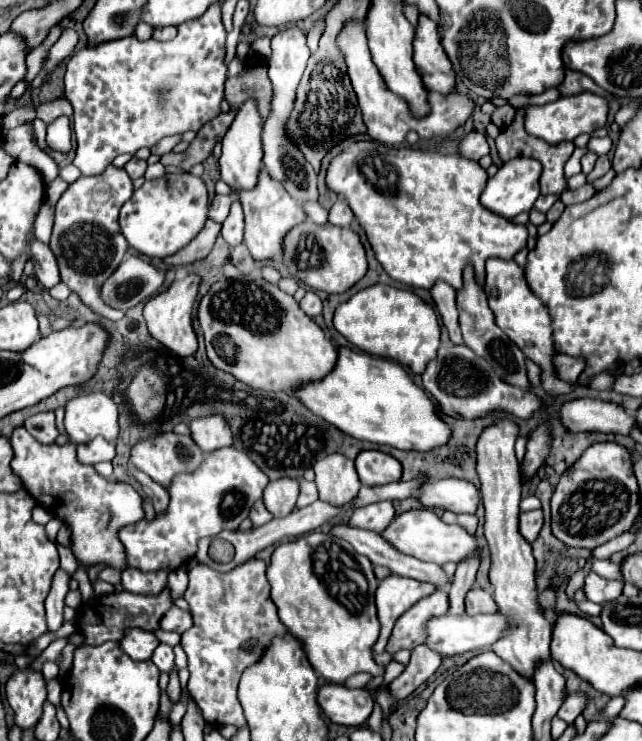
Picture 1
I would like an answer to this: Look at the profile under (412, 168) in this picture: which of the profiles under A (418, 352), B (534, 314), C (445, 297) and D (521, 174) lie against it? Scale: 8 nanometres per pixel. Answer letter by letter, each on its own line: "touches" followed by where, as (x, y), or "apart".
A: touches (407, 287)
B: touches (487, 260)
C: touches (444, 282)
D: touches (488, 208)

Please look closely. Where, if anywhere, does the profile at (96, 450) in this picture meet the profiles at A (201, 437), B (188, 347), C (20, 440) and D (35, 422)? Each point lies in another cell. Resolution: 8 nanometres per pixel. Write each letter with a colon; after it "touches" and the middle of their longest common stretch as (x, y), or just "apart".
A: apart
B: apart
C: touches (79, 460)
D: apart

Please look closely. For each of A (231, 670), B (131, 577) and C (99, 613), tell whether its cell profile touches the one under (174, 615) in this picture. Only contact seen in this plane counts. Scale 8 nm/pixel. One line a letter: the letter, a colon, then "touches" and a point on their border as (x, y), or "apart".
A: touches (192, 622)
B: apart
C: touches (163, 616)

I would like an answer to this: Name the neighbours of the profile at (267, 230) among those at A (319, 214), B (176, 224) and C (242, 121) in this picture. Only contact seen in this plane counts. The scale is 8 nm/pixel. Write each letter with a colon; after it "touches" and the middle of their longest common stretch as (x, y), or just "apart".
A: touches (304, 211)
B: apart
C: touches (253, 187)

